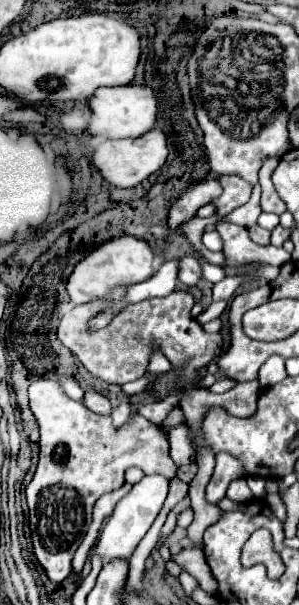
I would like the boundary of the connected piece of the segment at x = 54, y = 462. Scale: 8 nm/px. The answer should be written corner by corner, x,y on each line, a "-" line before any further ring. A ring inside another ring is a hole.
55,380
33,382
29,386
29,404
31,404
31,412
39,422
39,432
41,432
39,466
31,484
25,490
27,504
29,504
31,538
35,546
35,556
45,568
47,576
53,582
63,582
73,572
71,560
91,524
91,512
93,512
95,500
105,492
117,490
123,484
123,474
129,466
137,466
145,474
165,474
167,478
173,478
177,474
177,466
169,456
169,440
165,438
165,434
161,434
159,428
145,430
143,416
137,416
135,422
131,424
127,422
123,428
115,430
109,416
89,412
83,404
71,400

